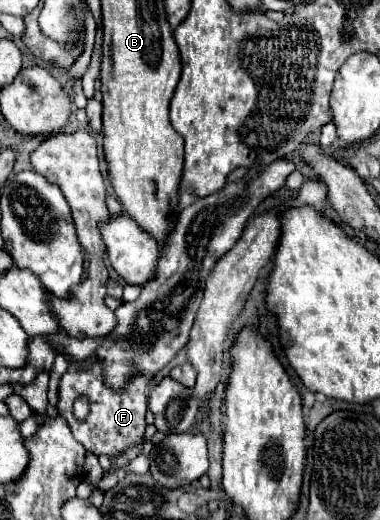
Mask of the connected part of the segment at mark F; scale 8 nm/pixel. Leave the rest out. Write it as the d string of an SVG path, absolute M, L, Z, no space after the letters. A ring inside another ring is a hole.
M100 360L94 362L94 366L90 370L78 370L78 368L72 366L72 368L68 368L68 372L60 380L58 410L68 420L74 438L80 444L84 444L86 450L96 452L98 456L100 454L118 456L124 450L132 448L136 444L138 436L142 438L142 434L144 434L144 426L146 426L144 416L146 416L146 410L148 410L148 402L146 402L148 382L150 382L150 378L138 374L138 376L134 376L130 380L128 390L116 392L116 390L104 386L104 380L102 380L102 362ZM80 396L86 396L90 400L90 412L84 418L84 422L78 422L74 418L74 414L72 414L74 400L80 398Z

